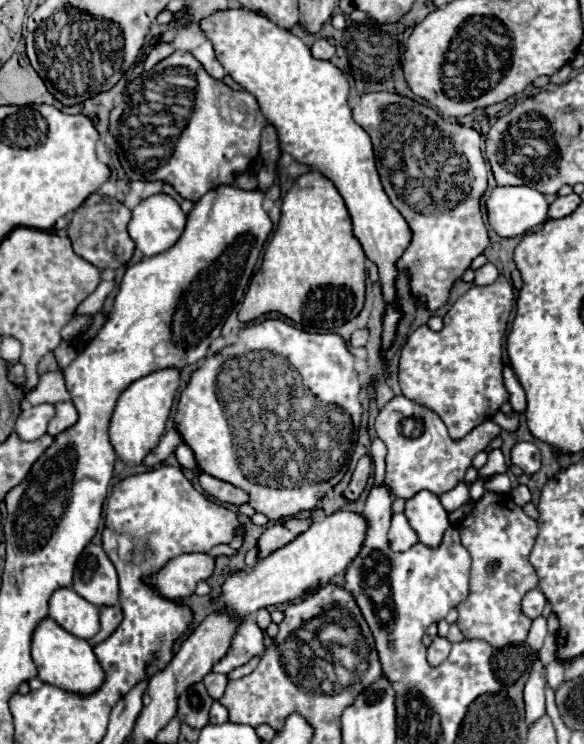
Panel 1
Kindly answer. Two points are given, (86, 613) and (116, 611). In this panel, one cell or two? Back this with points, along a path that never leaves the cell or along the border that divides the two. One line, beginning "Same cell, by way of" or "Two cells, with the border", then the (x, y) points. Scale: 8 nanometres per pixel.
Two cells, with the border (89, 641), (100, 631), (101, 628), (99, 607)

